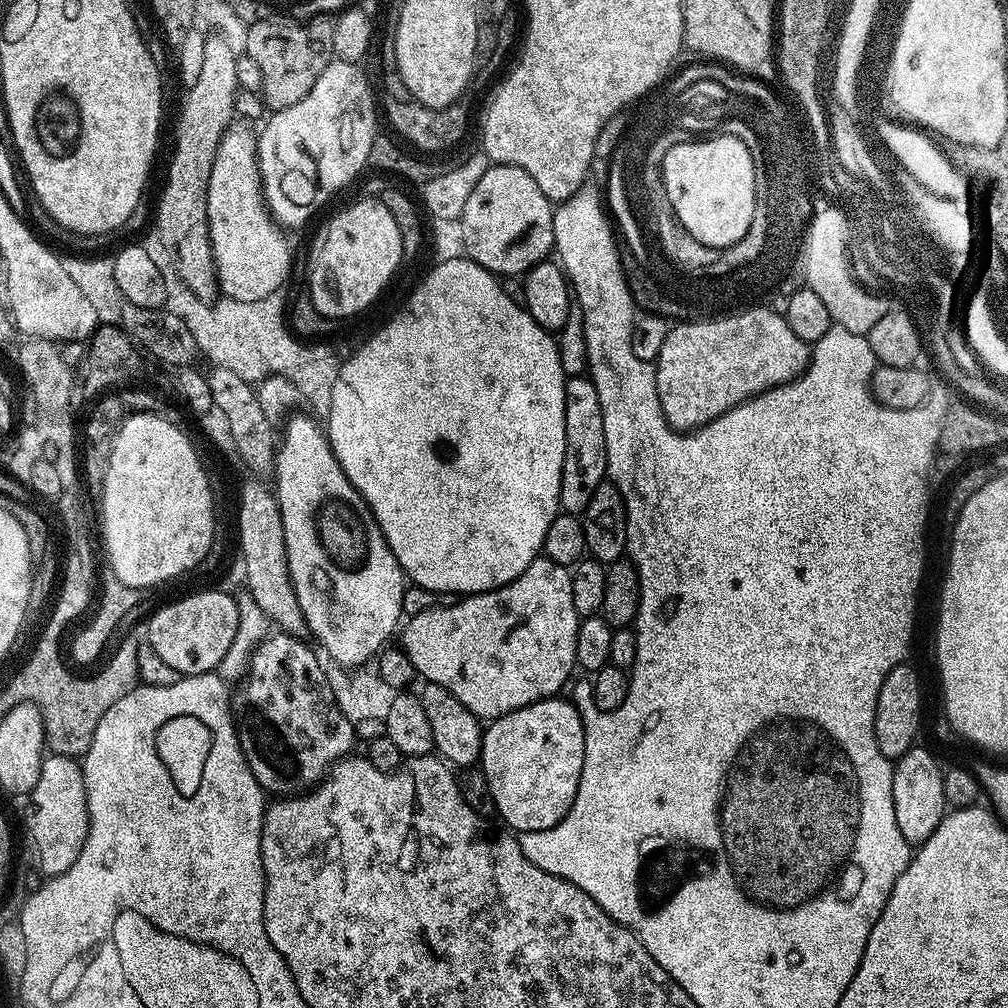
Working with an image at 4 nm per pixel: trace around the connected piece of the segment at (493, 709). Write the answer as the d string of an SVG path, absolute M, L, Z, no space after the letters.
M538 558L526 566L521 576L501 588L468 594L457 600L460 601L449 608L437 606L411 617L399 633L402 650L427 683L450 690L462 706L489 721L559 693L556 691L567 682L572 668L577 667L576 639L582 619L574 610L572 573L565 565Z

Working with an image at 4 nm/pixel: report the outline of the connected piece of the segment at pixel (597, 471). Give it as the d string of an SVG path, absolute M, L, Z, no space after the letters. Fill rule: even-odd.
M569 375L564 382L566 390L566 458L562 462L560 506L567 515L583 517L590 498L608 475L606 454L606 426L602 426L602 402L594 390L592 377Z

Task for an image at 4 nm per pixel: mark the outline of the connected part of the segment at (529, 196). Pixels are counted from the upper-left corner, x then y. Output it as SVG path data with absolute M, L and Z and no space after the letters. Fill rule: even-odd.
M493 163L487 168L478 184L474 186L466 201L464 213L459 220L465 230L465 246L467 255L475 262L482 265L486 271L497 277L517 276L528 272L541 260L549 259L554 248L554 211L553 201L538 190L538 182L526 174L518 166Z

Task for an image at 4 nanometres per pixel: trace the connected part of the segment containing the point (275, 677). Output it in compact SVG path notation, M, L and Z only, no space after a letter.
M282 631L269 634L253 652L247 673L239 685L240 693L234 696L244 757L254 778L268 794L292 794L297 790L311 789L324 778L330 763L339 763L358 744L351 719L336 705L332 691L328 689L326 668L316 657L317 649L304 642L301 637L287 636Z

